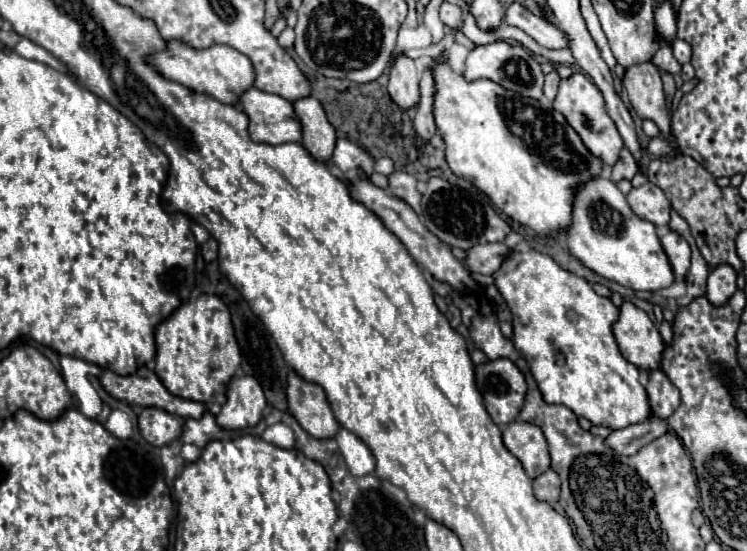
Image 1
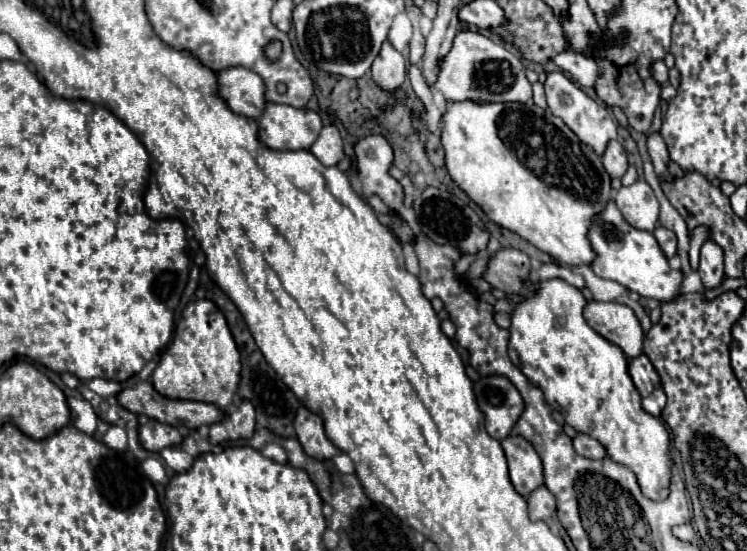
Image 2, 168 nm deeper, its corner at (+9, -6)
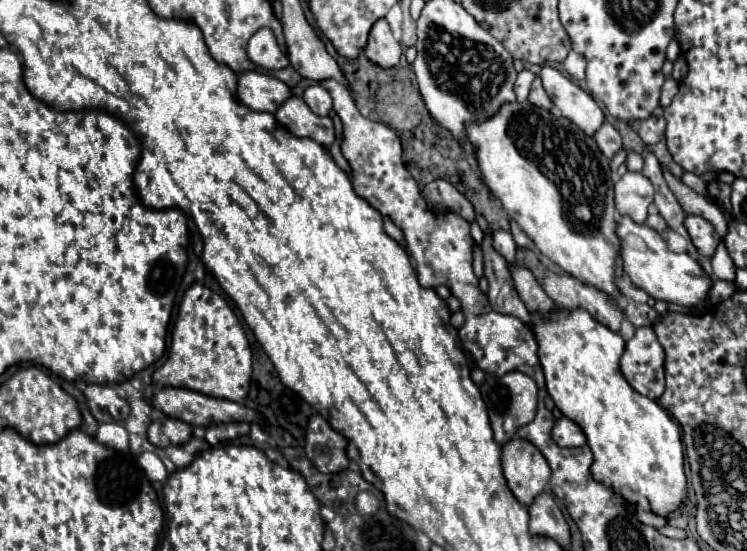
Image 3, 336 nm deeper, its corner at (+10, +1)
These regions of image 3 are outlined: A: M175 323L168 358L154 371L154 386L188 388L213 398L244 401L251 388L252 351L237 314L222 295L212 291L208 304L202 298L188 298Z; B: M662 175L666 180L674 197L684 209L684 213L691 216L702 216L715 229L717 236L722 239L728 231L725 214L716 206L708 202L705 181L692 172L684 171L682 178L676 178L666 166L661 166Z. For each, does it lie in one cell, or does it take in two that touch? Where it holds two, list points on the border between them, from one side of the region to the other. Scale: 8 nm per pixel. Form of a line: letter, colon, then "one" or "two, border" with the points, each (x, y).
A: one
B: two, border (680, 179), (692, 188), (704, 197)

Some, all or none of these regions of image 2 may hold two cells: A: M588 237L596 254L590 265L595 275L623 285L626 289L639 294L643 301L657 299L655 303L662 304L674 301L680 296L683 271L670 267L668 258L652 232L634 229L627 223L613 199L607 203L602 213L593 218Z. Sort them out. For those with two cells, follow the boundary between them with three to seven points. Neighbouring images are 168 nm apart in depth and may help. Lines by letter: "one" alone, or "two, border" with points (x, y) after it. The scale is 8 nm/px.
A: one

